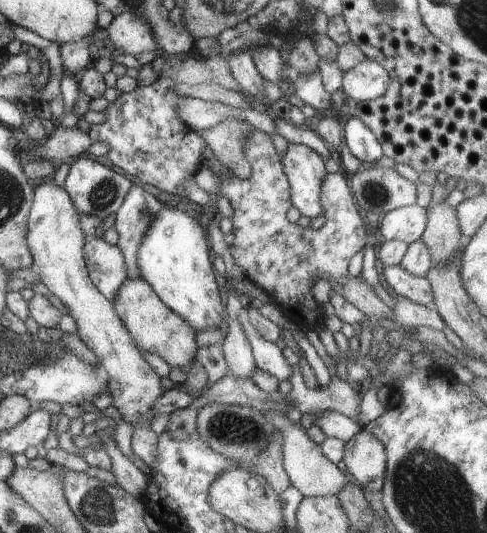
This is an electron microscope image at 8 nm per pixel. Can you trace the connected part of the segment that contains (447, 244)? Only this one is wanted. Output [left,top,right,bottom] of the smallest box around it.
[420,200,462,267]

